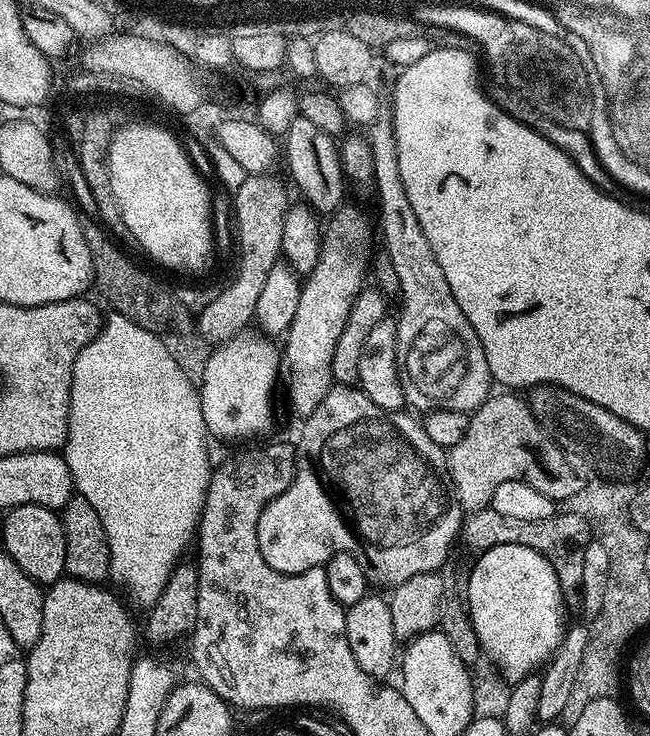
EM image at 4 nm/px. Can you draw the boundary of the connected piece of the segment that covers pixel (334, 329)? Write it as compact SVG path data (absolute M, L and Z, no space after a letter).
M344 211L331 213L323 225L318 262L314 262L314 270L307 273L300 285L298 311L288 327L288 341L282 344L282 368L286 376L288 372L288 400L300 418L307 418L334 386L334 348L346 326L350 306L354 306L354 298L366 286L370 276L374 255L373 221L371 224L364 212Z

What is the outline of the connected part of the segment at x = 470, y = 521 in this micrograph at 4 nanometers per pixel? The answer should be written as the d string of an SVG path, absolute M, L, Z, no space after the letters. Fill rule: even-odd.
M491 508L480 509L479 512L471 513L462 526L462 532L516 532L515 544L525 545L546 557L551 562L561 589L566 592L570 591L570 588L576 587L577 589L584 581L584 555L581 551L568 551L568 544L578 544L584 541L587 543L591 530L592 527L588 520L567 510L557 511L550 518L525 522L519 521L518 518L498 514Z

